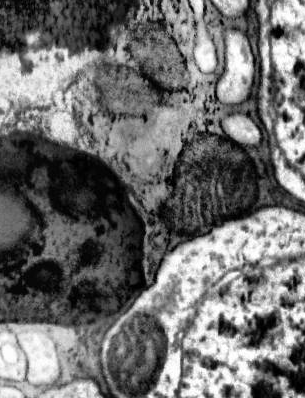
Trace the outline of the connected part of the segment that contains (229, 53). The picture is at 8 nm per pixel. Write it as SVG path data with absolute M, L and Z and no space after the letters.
M233 26L223 32L225 72L217 82L217 98L227 106L239 106L247 100L255 76L255 58L247 34Z

